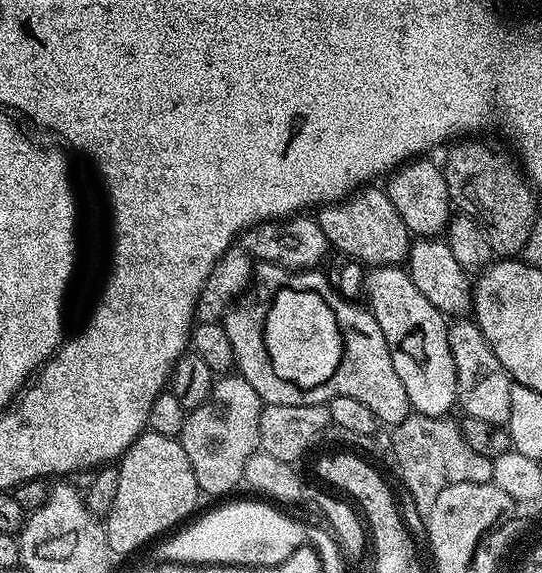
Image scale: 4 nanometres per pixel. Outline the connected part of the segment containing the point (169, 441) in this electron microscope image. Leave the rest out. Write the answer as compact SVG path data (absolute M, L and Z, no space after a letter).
M152 431L142 433L119 458L116 468L118 486L114 505L103 521L109 548L114 554L133 553L149 540L152 542L168 534L174 527L180 526L197 505L199 490L195 471L191 471L191 459L187 459L187 451L183 451L177 437Z

